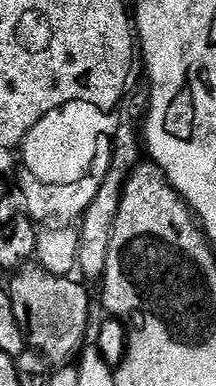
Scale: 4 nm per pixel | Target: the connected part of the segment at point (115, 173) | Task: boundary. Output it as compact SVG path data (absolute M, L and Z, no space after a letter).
M124 123L114 132L114 146L112 148L112 160L109 165L109 172L106 173L105 180L102 181L101 188L95 194L89 207L85 209L84 214L78 219L78 261L76 266L79 274L84 274L85 280L96 279L103 280L106 273L106 257L110 257L110 237L114 229L114 221L118 217L118 209L122 201L124 185L129 177L132 176L132 170L142 162L142 135L132 123Z

